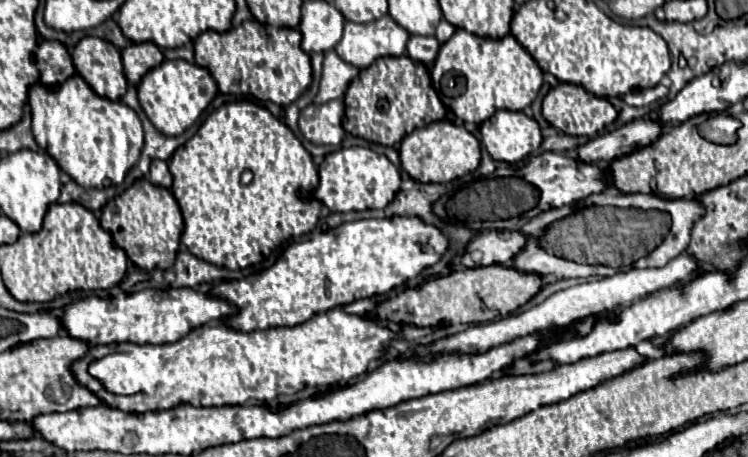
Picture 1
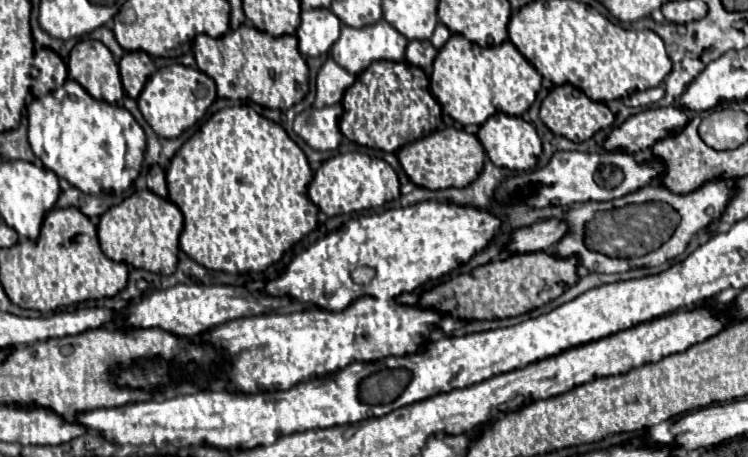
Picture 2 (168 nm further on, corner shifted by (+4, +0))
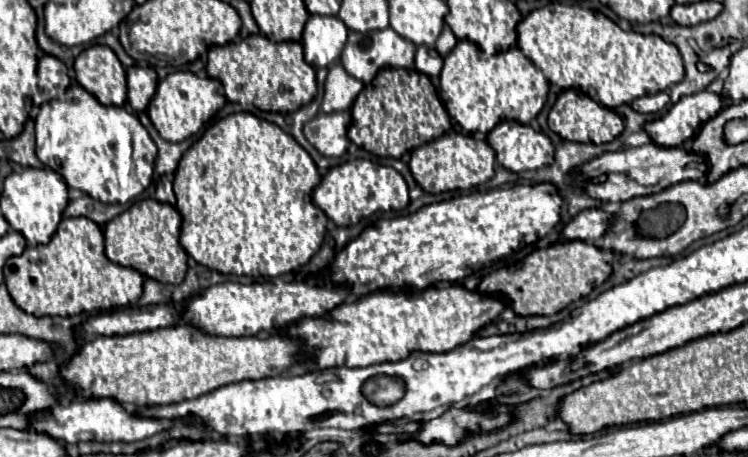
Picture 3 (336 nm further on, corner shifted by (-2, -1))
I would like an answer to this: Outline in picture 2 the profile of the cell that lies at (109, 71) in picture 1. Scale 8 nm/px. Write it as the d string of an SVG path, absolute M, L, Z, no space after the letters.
M82 40L67 59L70 76L94 98L116 104L124 96L118 64L112 52L98 40Z

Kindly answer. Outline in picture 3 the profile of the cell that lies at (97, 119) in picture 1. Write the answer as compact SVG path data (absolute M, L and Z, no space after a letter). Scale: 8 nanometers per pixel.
M72 85L60 99L54 99L40 107L40 113L36 117L36 155L46 167L60 173L68 187L80 189L102 203L124 205L150 186L156 159L156 145L152 143L148 131L144 129L135 113L129 113L125 107L104 107L94 95L84 91L80 85Z

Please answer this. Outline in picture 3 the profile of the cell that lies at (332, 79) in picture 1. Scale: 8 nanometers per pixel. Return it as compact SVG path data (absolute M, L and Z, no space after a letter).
M334 63L328 69L328 77L324 83L324 101L322 111L334 113L334 111L348 111L356 99L356 95L364 89L364 83L350 77L340 63Z

